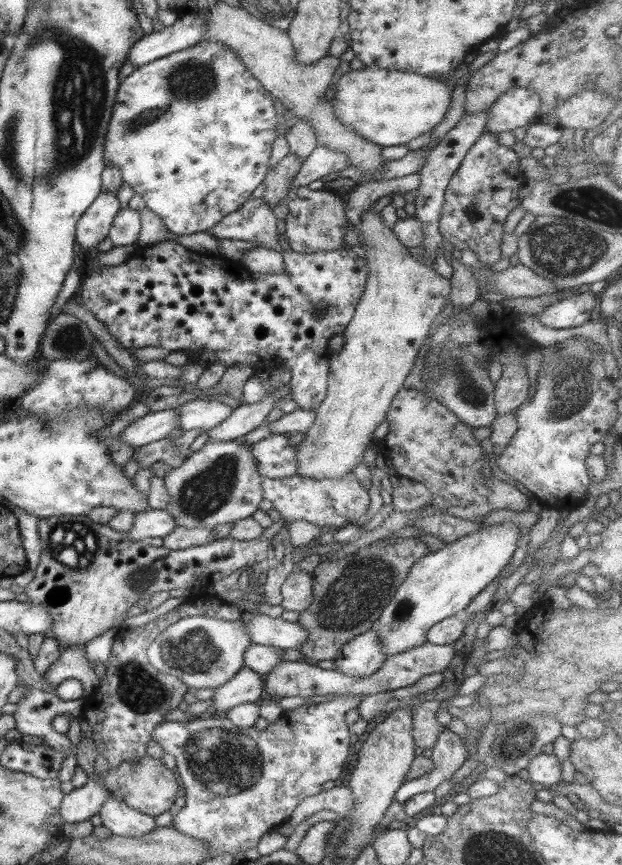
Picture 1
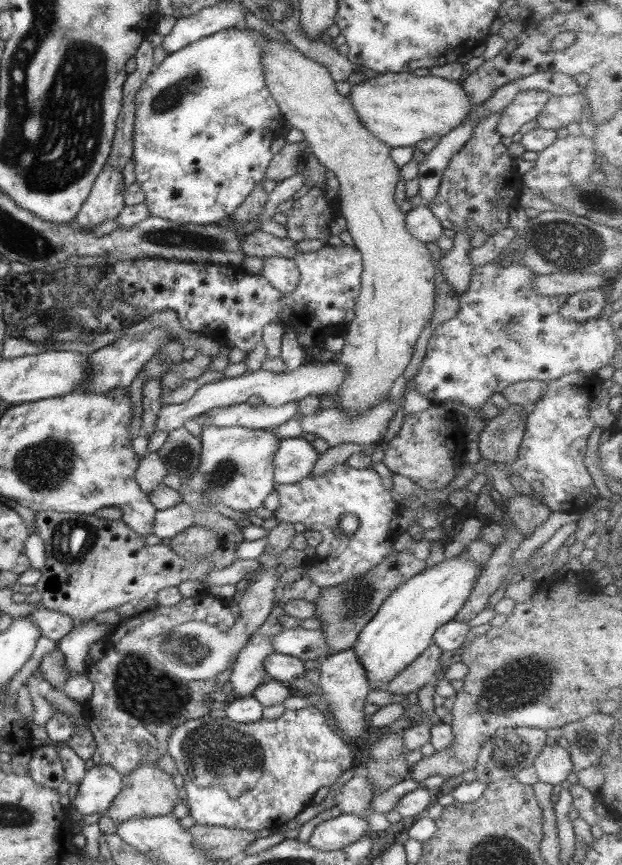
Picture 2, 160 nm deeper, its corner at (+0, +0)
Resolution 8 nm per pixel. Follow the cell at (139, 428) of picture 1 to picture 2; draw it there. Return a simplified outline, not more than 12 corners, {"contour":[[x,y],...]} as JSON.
{"contour":[[343,365],[257,370],[203,384],[189,400],[162,405],[156,430],[170,431],[211,408],[250,396],[279,406],[333,394]]}

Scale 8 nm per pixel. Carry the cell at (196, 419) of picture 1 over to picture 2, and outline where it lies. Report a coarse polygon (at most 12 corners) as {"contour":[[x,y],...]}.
{"contour":[[298,401],[279,406],[234,404],[211,408],[197,424],[267,430],[298,412]]}

